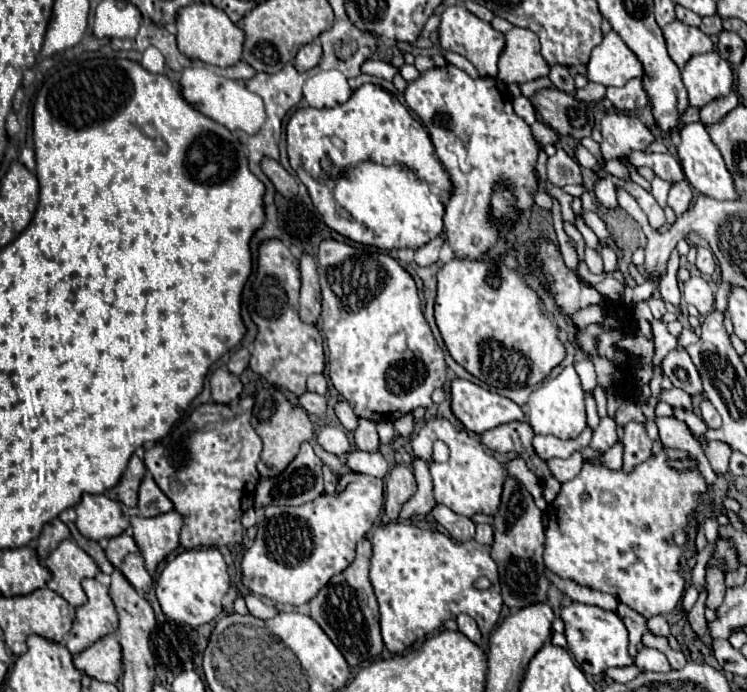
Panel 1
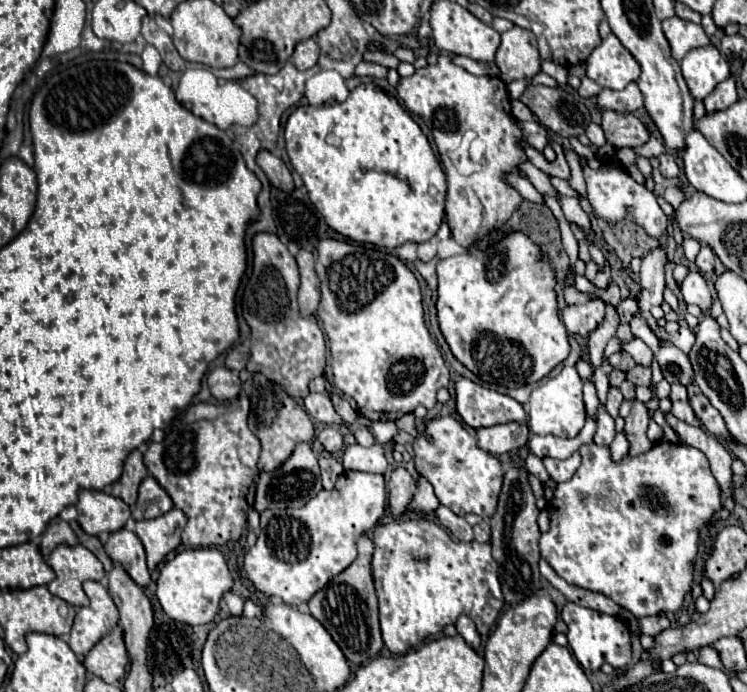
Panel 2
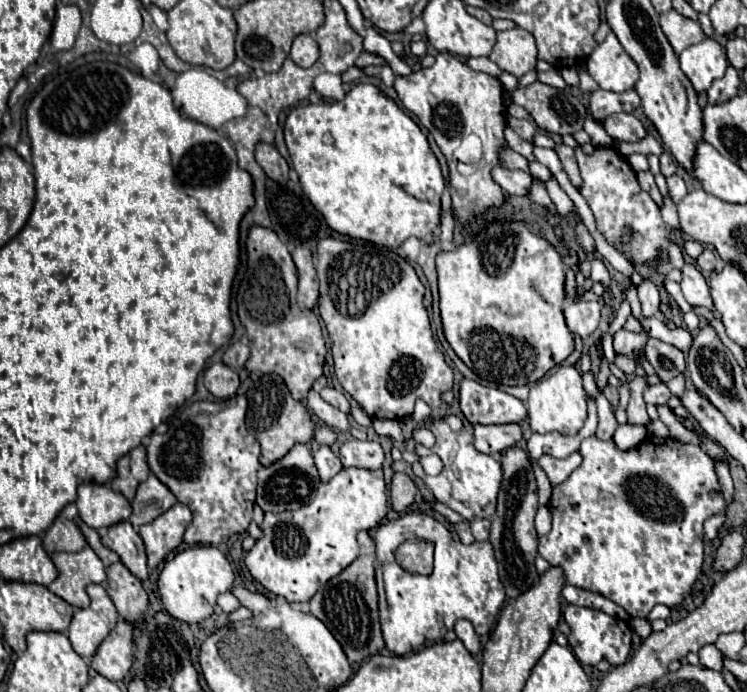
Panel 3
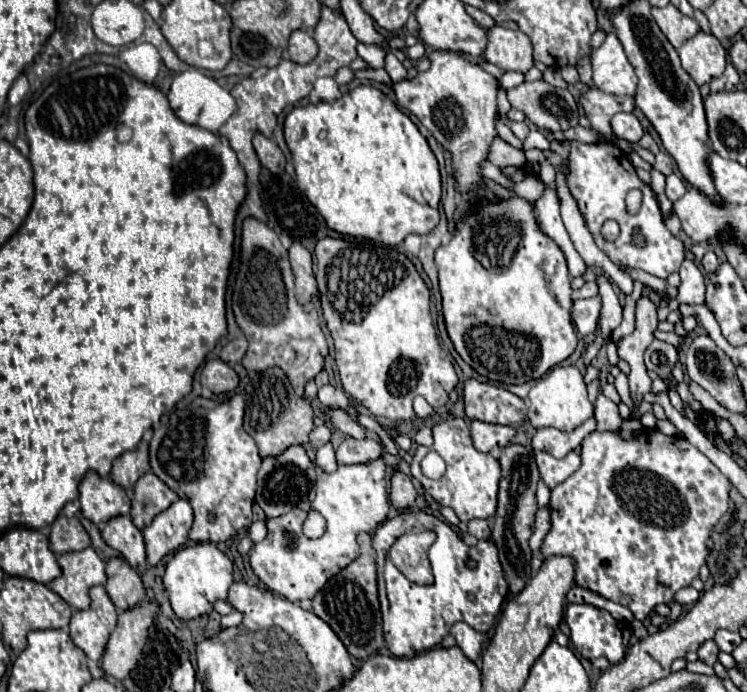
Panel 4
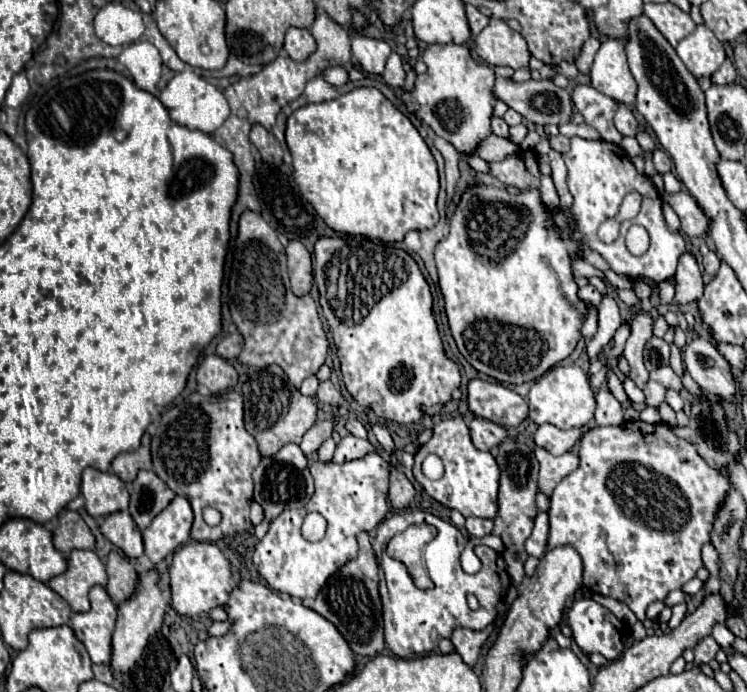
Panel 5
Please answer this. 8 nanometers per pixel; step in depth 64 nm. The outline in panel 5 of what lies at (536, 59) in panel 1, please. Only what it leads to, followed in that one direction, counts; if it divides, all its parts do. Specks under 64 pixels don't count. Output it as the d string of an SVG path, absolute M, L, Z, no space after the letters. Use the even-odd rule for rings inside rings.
M490 20L474 38L474 52L492 66L526 68L530 52L520 32L514 32L504 20Z

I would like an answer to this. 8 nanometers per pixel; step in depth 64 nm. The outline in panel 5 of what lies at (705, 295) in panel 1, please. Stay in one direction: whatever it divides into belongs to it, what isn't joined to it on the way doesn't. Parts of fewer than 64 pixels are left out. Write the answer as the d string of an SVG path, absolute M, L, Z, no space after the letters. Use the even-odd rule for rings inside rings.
M684 252L680 256L674 280L676 280L676 296L674 296L676 304L696 302L702 296L704 282L702 282L702 272L698 268L694 254Z

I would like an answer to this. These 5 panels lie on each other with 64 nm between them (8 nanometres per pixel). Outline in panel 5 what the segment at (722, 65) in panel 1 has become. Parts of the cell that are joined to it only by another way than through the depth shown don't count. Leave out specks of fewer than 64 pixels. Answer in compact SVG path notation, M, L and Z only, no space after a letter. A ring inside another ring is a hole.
M698 24L692 34L682 38L676 52L696 78L712 76L726 58L724 44L704 24Z

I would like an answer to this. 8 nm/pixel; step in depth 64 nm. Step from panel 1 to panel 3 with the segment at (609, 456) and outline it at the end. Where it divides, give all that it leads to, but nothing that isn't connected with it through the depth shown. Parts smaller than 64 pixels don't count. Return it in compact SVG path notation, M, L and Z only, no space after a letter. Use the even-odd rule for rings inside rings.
M622 424L618 426L618 430L614 432L614 442L618 444L620 450L630 450L630 446L638 446L638 442L642 442L642 438L646 438L646 428L640 424Z

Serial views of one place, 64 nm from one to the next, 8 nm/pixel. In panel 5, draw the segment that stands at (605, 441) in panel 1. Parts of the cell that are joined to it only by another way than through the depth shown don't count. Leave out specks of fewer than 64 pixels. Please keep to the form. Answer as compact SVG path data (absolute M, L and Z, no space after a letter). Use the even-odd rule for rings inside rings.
M602 386L598 392L596 392L596 414L594 414L594 420L598 426L606 426L606 424L614 424L614 422L622 422L624 420L624 410L622 410L622 404L612 396L612 392Z

